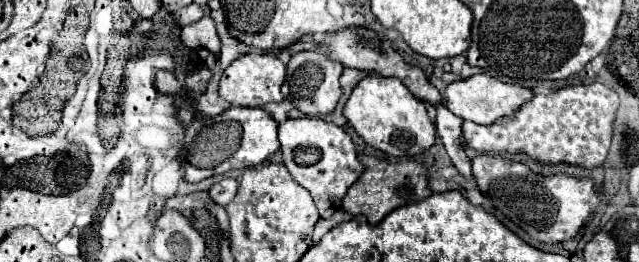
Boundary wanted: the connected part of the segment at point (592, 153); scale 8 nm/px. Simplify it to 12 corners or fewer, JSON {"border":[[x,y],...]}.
{"border":[[603,83],[537,93],[493,125],[479,153],[601,167],[619,95]]}

